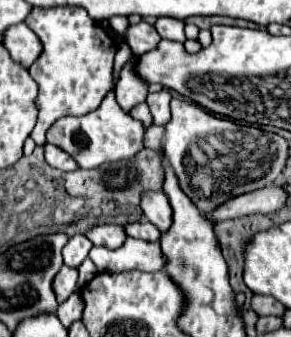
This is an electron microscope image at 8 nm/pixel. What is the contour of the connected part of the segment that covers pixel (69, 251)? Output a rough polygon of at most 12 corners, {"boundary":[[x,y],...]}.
{"boundary":[[83,234],[69,238],[63,262],[77,268],[93,244]]}

